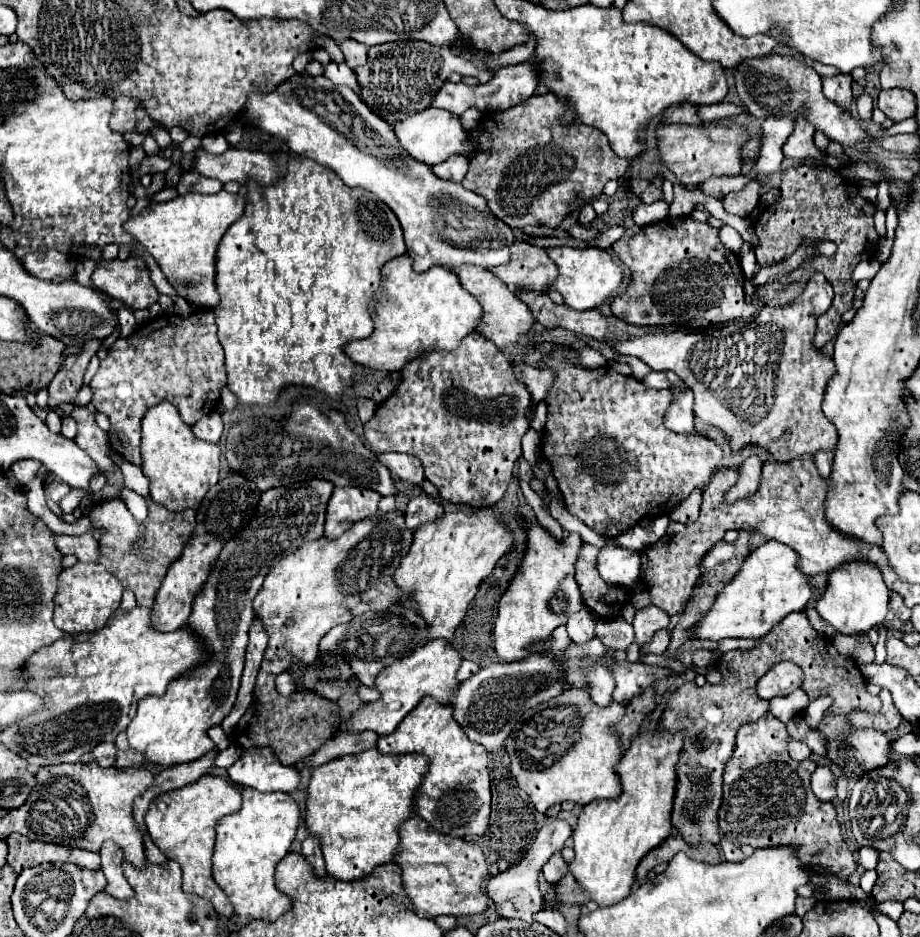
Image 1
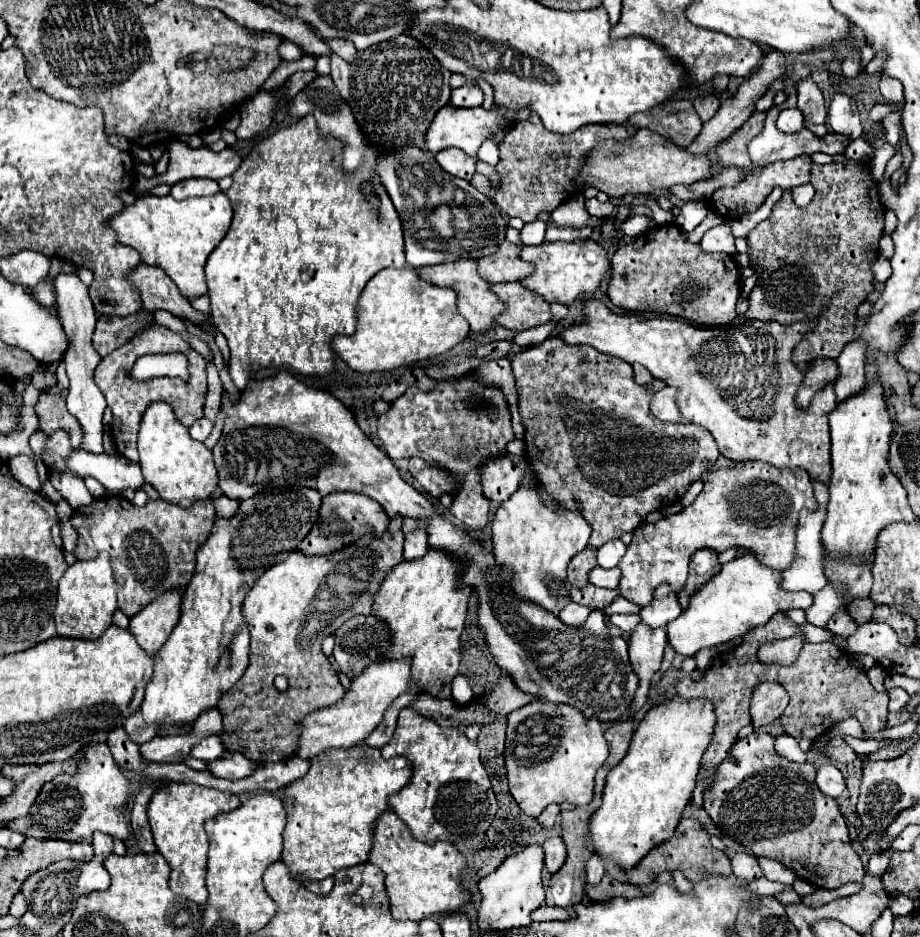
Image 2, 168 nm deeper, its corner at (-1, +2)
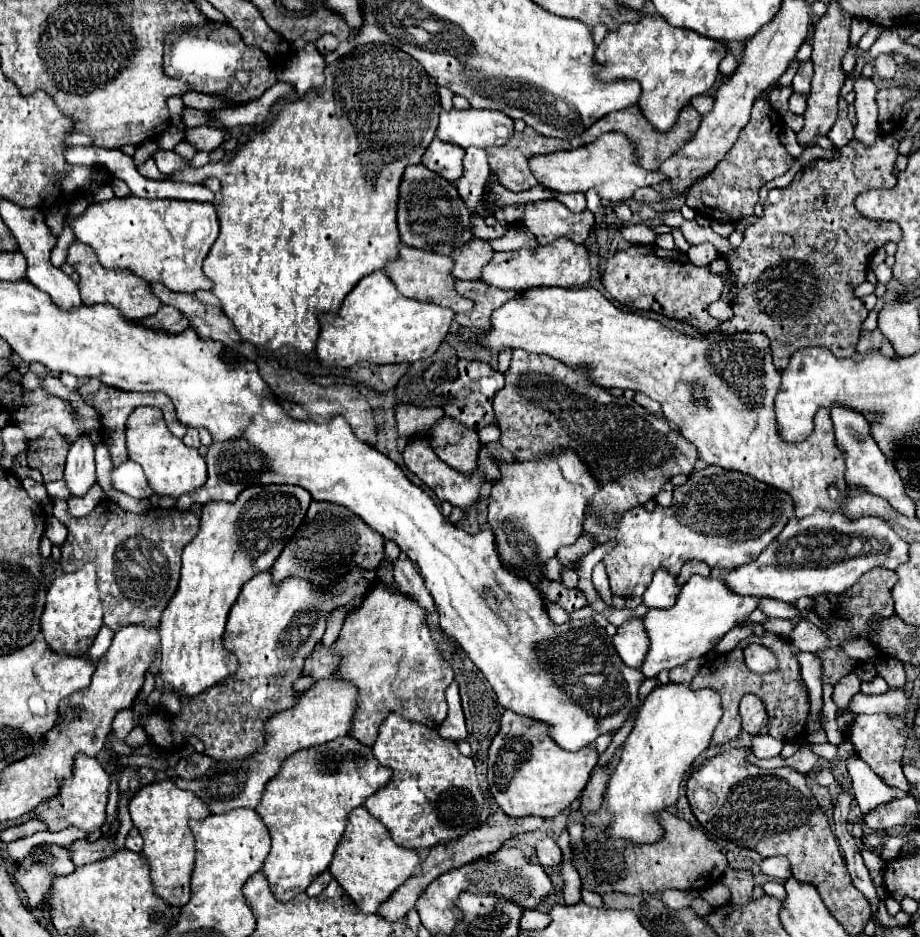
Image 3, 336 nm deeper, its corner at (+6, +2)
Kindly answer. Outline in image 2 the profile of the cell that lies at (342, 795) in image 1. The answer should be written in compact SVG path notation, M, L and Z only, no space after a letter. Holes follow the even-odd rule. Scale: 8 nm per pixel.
M363 743L349 749L327 749L313 757L307 775L285 787L287 827L283 855L291 875L299 881L323 881L341 869L367 863L375 821L389 809L389 797L399 793L413 775L405 757L385 759L379 749Z

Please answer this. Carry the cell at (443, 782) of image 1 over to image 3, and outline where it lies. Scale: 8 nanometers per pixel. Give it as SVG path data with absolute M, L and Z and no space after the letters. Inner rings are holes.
M392 713L388 719L382 721L378 729L376 743L372 745L374 757L392 769L390 783L376 791L364 807L372 817L376 817L392 835L394 843L406 849L424 849L424 847L434 847L440 841L448 843L452 839L462 837L464 833L470 831L472 823L480 823L480 811L484 807L484 795L476 779L476 767L470 757L464 757L452 741L442 739L436 729L428 729L426 725L406 721L400 715Z

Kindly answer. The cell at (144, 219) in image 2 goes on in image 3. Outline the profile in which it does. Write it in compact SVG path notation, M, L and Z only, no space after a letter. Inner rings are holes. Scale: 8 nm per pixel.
M126 197L126 199L110 199L102 203L92 203L86 207L82 215L78 215L70 223L76 241L90 245L100 265L106 269L130 271L144 279L146 283L164 283L170 291L178 293L196 293L200 289L210 291L212 281L202 271L202 261L206 259L210 247L218 237L218 217L212 203L196 203L196 201L178 201L178 199L140 199L140 197Z

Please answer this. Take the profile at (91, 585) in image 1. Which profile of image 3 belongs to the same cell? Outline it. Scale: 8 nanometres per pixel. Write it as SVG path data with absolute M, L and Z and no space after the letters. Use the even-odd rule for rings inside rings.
M86 563L76 573L62 573L56 577L48 589L44 613L40 619L40 629L48 647L60 655L84 655L92 647L100 627L102 605L96 587L96 563Z

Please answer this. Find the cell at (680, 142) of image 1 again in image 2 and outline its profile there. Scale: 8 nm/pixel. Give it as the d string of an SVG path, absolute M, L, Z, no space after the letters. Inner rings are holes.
M639 129L633 137L625 141L607 141L597 145L589 161L583 165L581 173L577 175L579 185L593 185L599 191L607 193L609 197L621 197L625 193L643 195L653 193L657 189L669 189L673 185L691 185L701 179L709 179L715 171L715 163L709 155L693 155L687 147L675 145L671 139L651 131Z

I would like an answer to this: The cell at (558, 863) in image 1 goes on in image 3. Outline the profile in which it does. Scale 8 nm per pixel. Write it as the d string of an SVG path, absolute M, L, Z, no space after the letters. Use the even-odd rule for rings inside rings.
M542 839L536 845L536 857L542 867L556 867L562 861L562 851L554 839Z

